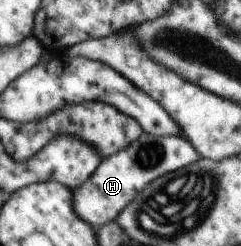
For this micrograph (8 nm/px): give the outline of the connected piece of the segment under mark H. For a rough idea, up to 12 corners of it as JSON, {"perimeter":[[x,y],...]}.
{"perimeter":[[142,135],[73,190],[99,229],[157,177],[198,161],[183,136]]}

